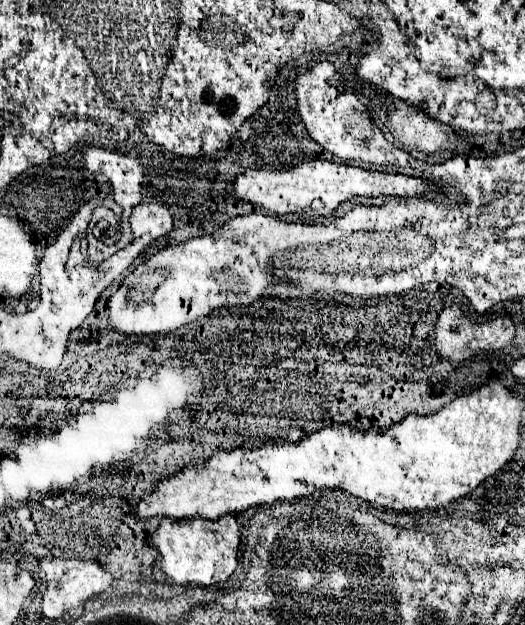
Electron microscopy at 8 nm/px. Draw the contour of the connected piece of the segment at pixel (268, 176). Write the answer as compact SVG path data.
M305 160L291 168L267 170L267 168L247 168L233 182L233 198L251 202L271 210L273 214L315 214L329 216L341 202L351 200L351 196L421 196L433 190L425 180L403 176L403 174L383 174L377 170L353 168L329 160Z

